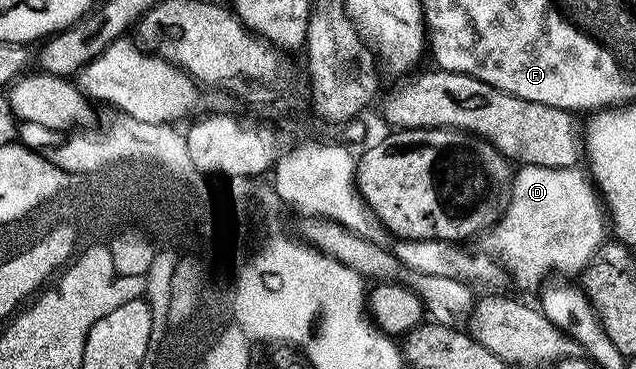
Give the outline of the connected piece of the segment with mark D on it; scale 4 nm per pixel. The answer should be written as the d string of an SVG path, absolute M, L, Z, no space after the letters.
M522 164L513 176L509 204L500 220L489 229L484 240L486 246L505 263L506 270L513 275L513 280L519 287L537 290L549 280L549 271L566 272L569 276L576 272L577 275L584 273L602 244L606 243L607 209L596 183L584 167L552 168Z

